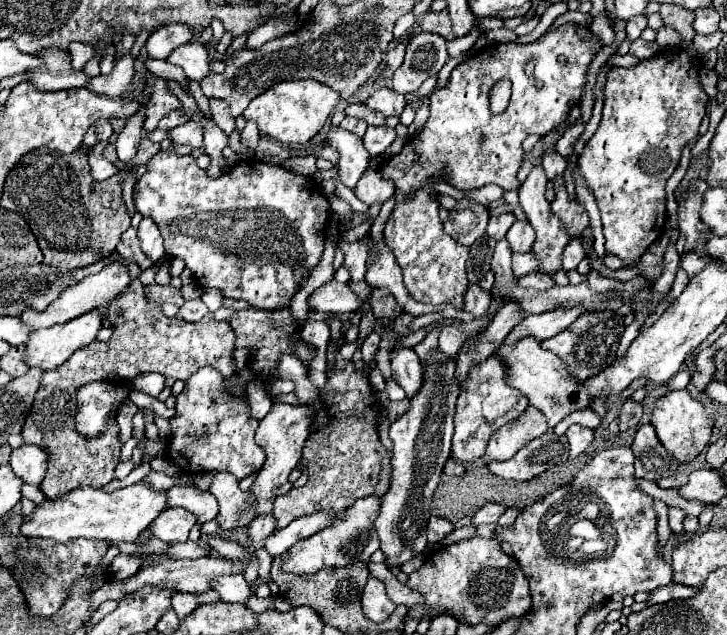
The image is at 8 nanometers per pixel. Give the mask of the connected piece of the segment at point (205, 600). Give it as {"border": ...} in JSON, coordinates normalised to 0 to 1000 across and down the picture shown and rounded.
{"border":[[[285,929],[279,935],[241,935],[241,942],[235,942],[235,954],[246,973],[254,973],[271,954],[298,948],[298,945],[301,945],[301,935],[296,935],[296,929]]]}

